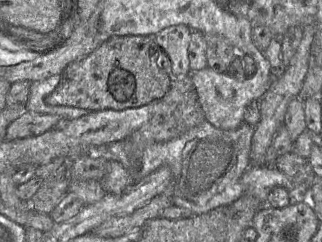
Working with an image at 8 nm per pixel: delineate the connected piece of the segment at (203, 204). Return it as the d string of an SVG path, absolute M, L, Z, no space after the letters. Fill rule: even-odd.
M205 120L175 139L147 146L140 166L129 161L128 171L136 184L159 167L168 166L172 177L161 195L167 196L173 206L186 209L195 216L208 214L232 204L244 194L240 179L250 167L249 153L254 132L255 127L245 122L235 130L222 130Z

